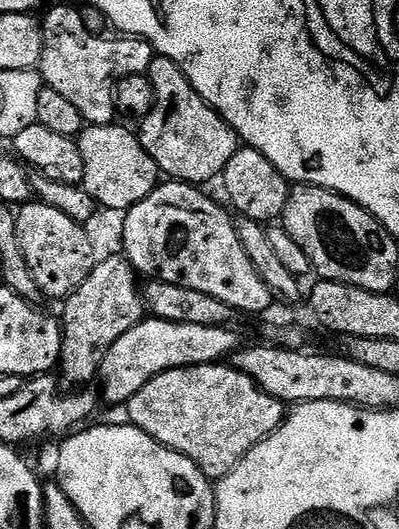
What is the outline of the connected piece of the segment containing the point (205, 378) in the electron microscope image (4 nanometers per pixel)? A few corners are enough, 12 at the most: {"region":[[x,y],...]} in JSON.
{"region":[[229,363],[163,371],[128,420],[216,483],[285,421]]}

